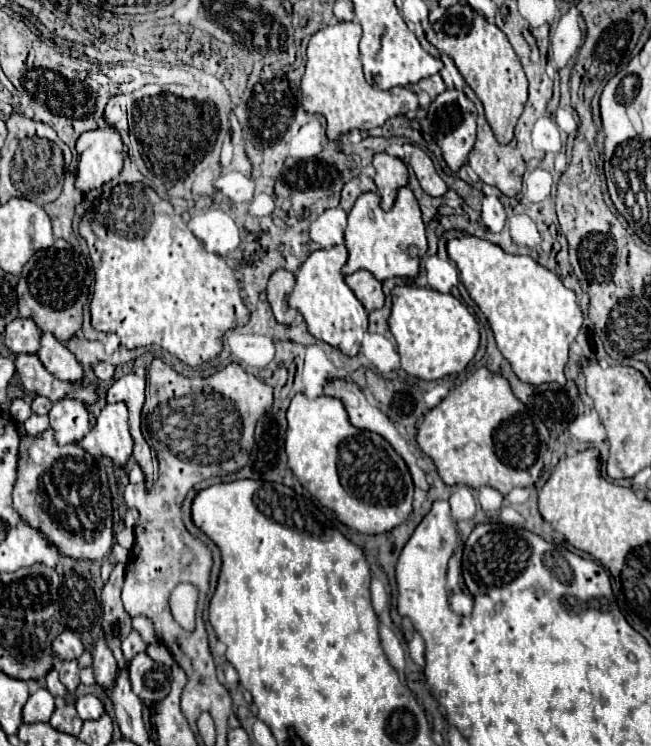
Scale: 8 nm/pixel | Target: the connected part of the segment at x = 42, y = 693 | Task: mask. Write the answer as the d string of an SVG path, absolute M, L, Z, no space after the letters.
M39 688L29 696L29 700L23 706L23 722L27 724L49 722L53 710L55 710L55 698L45 688Z

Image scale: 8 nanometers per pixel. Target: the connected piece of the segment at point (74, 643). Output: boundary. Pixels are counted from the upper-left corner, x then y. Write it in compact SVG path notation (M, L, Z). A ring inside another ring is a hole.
M63 632L55 638L53 642L53 652L61 658L61 660L77 660L83 654L83 644L79 640L79 636L75 636L73 632Z

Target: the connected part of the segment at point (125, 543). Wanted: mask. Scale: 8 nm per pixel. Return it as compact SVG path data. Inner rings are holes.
M123 528L121 532L117 532L115 534L115 540L123 546L123 548L131 548L133 546L133 542L135 542L135 534L133 534L133 528Z

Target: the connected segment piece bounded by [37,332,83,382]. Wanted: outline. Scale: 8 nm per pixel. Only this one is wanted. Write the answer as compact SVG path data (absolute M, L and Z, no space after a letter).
M41 334L41 348L37 356L41 364L59 380L75 382L83 378L83 368L79 366L75 356L57 338L53 338L53 334Z

